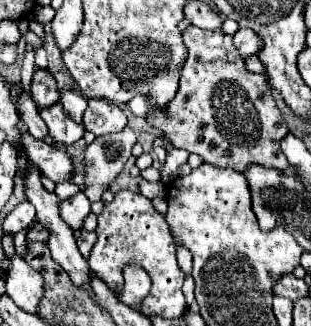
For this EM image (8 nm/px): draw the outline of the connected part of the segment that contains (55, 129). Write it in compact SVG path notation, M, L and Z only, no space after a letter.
M61 102L55 106L49 106L45 110L39 110L39 114L45 120L49 136L55 140L55 144L73 144L85 132L83 124L77 124L69 116L65 116Z

